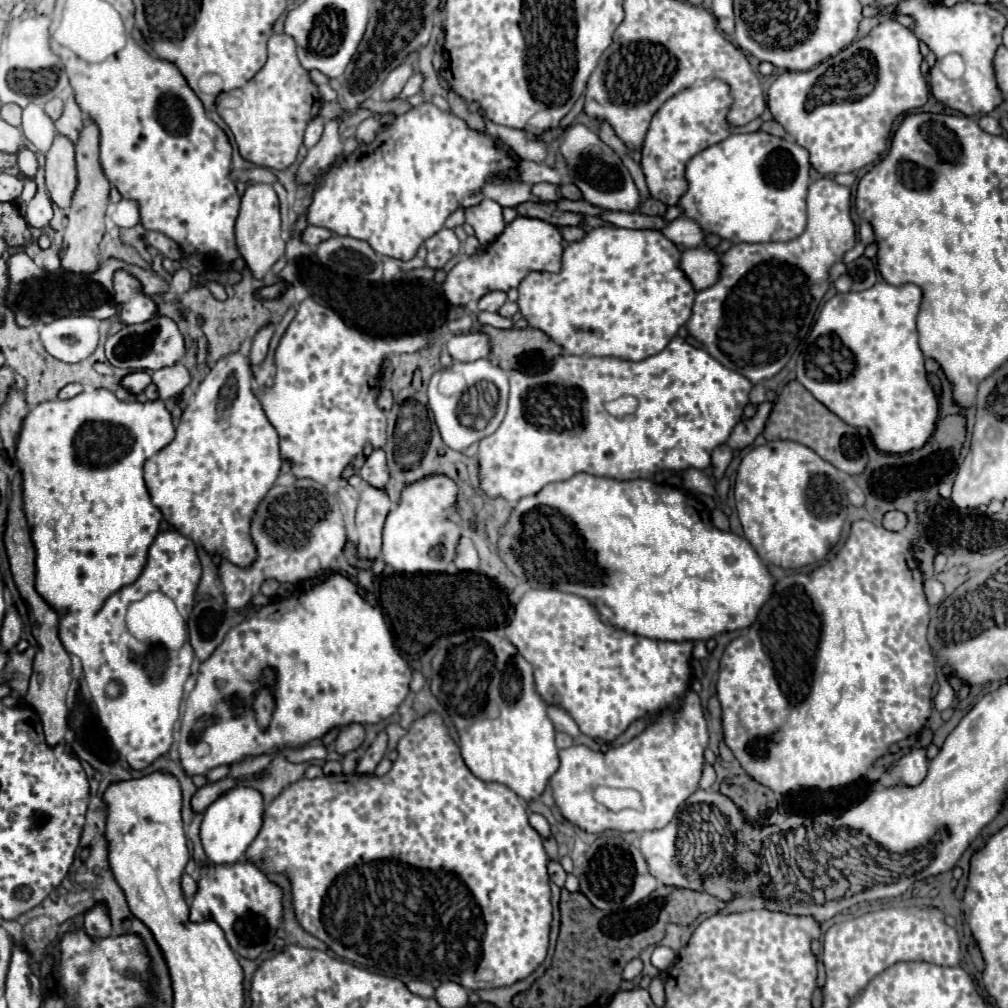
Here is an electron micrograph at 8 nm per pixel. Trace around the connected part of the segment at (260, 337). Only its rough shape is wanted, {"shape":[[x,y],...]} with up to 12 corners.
{"shape":[[266,325],[258,331],[250,361],[254,369],[266,359],[274,325]]}

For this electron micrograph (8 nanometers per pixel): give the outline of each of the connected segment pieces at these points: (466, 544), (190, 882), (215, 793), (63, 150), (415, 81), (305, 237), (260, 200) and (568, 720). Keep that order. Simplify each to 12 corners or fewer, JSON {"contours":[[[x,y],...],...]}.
{"contours":[[[466,535],[458,541],[454,565],[460,571],[478,567],[476,547]],[[188,873],[182,875],[182,891],[188,903],[194,899],[198,883]],[[226,777],[196,791],[194,813],[202,813],[220,793],[236,787],[240,779]],[[58,133],[46,153],[46,189],[68,207],[78,177],[74,143]],[[414,73],[400,93],[400,99],[408,99],[420,93],[424,75]],[[306,229],[302,233],[304,243],[322,243],[332,233]],[[272,185],[242,195],[236,241],[256,279],[284,255]],[[548,705],[556,731],[578,737],[576,721],[558,705]]]}

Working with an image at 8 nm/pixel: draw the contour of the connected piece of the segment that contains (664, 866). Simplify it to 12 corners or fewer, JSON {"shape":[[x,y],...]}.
{"shape":[[678,821],[646,831],[640,851],[664,885],[702,893],[676,859]]}

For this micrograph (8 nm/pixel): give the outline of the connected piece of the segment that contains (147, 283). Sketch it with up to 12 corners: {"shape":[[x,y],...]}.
{"shape":[[22,251],[8,259],[6,307],[20,327],[66,315],[110,319],[114,273],[144,295],[168,283],[108,259],[94,273],[42,271]]}

